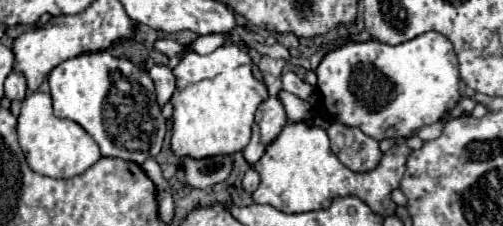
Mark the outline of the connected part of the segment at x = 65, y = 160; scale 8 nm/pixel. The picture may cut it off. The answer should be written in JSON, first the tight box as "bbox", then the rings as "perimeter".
{"bbox":[17,92,101,178],"perimeter":[[[31,92],[21,104],[17,118],[17,134],[23,154],[31,170],[49,178],[71,178],[93,166],[101,152],[97,142],[73,120],[63,120],[53,114],[51,96],[47,92]]]}

